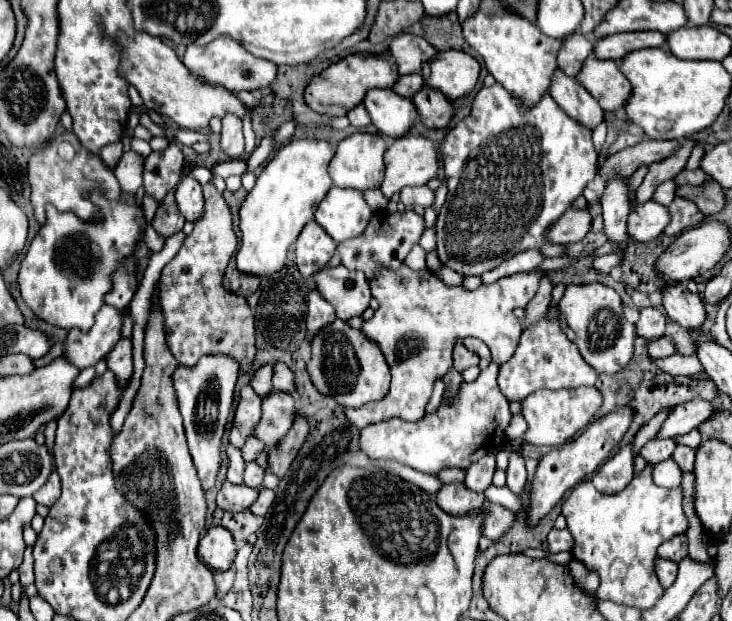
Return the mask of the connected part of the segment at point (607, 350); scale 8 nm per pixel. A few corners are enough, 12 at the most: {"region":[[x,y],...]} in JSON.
{"region":[[602,284],[568,286],[560,326],[598,374],[634,356],[634,326]]}

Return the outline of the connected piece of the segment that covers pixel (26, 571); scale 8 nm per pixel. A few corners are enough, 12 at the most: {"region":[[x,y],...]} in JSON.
{"region":[[32,548],[24,552],[24,562],[18,568],[20,586],[26,588],[34,582]]}

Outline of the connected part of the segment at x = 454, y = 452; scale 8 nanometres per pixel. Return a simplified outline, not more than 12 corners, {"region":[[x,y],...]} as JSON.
{"region":[[490,362],[436,412],[360,432],[372,460],[468,470],[512,420]]}

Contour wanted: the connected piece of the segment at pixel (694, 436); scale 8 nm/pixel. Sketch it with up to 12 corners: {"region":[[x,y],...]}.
{"region":[[688,432],[686,436],[676,436],[676,444],[686,444],[696,450],[702,438],[700,432]]}

